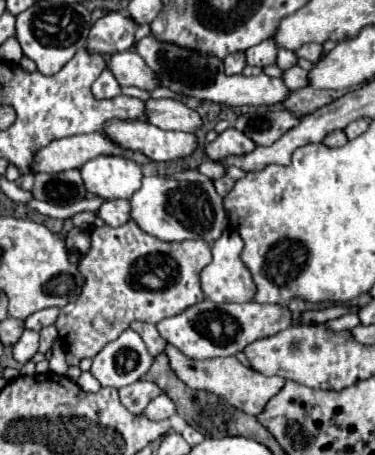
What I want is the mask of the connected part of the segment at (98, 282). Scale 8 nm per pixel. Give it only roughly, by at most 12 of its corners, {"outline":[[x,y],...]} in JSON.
{"outline":[[134,220],[90,228],[68,352],[94,358],[134,320],[204,300],[204,240],[162,242]]}

